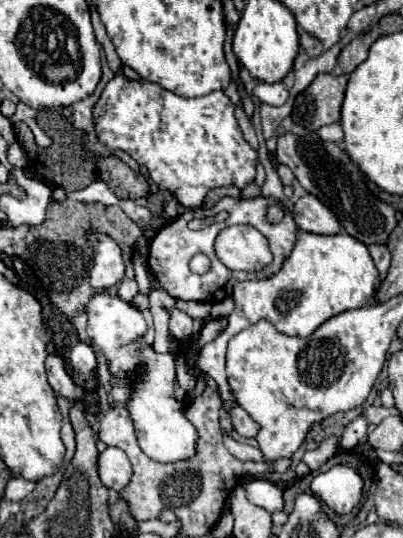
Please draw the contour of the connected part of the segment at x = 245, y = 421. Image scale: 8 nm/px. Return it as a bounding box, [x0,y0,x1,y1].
[231,392,261,438]

